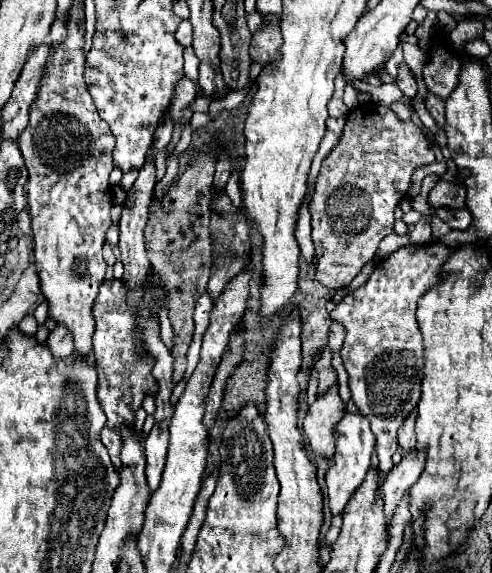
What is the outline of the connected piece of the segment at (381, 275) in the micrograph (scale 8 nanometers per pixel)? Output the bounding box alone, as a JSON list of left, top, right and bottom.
[330,243,456,471]

